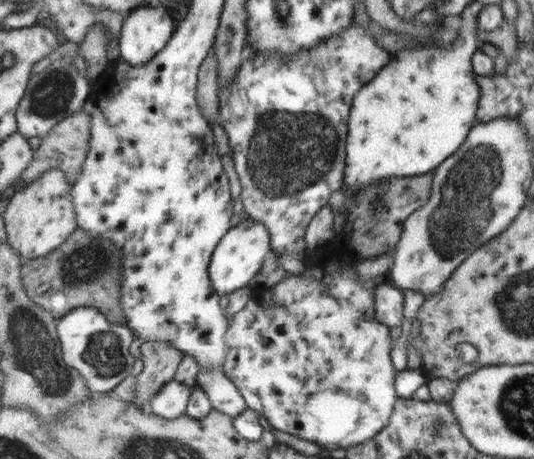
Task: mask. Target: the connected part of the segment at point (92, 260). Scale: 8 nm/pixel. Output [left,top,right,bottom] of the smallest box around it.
[22,227,127,325]

